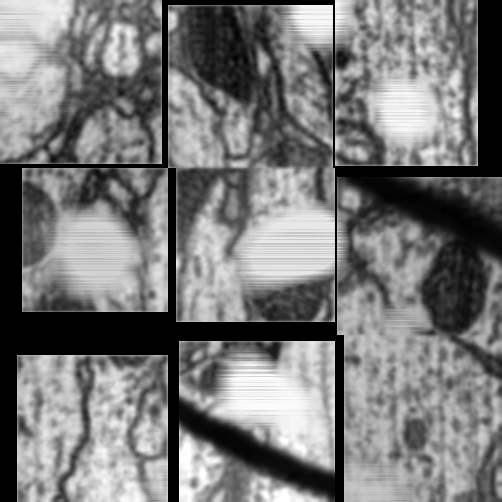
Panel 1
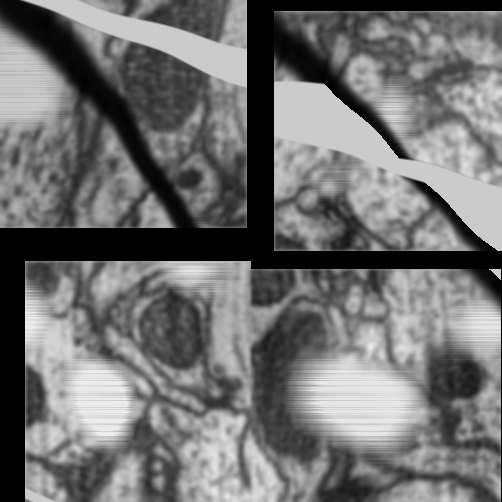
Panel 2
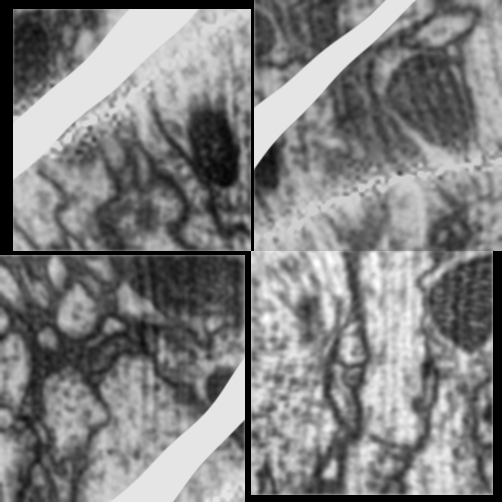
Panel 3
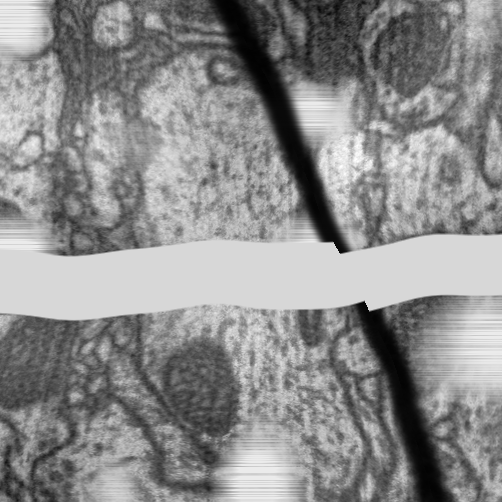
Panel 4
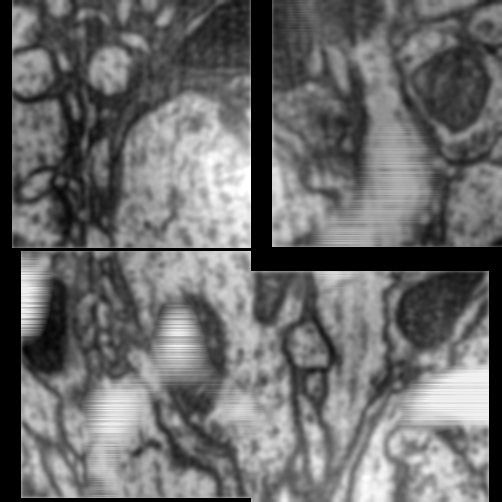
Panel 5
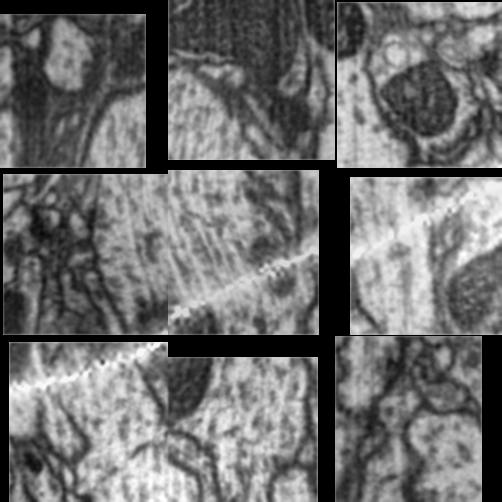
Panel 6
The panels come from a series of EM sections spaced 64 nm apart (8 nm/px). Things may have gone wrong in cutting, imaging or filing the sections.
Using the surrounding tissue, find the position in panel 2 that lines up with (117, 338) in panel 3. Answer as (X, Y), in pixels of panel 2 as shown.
(411, 93)

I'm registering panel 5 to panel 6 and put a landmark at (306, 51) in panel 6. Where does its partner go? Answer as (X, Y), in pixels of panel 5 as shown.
(323, 55)

